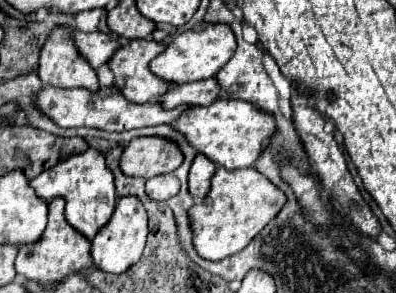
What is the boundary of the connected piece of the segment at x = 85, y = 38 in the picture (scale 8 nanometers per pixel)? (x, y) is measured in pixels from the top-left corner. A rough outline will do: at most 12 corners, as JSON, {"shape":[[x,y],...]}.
{"shape":[[75,31],[83,57],[99,69],[117,51],[113,35]]}

